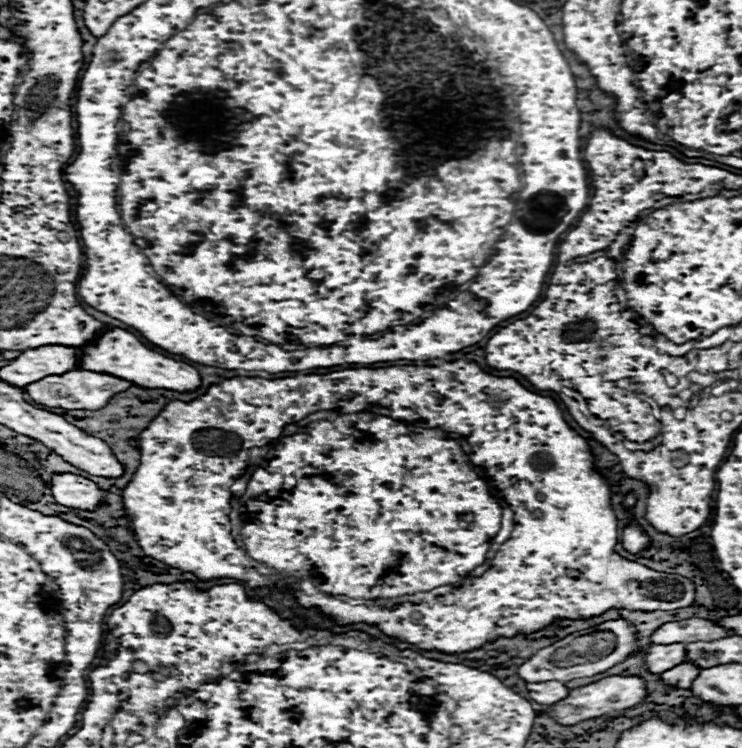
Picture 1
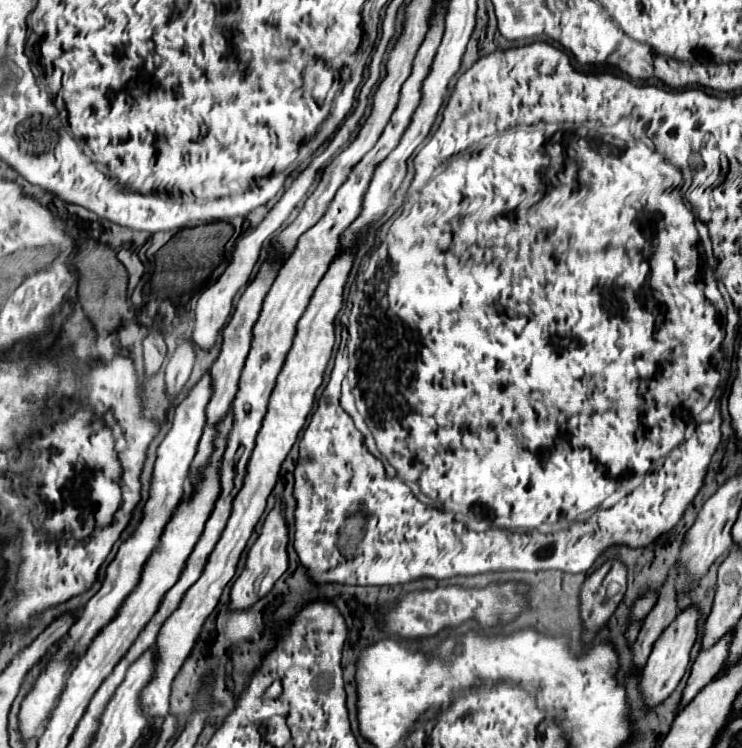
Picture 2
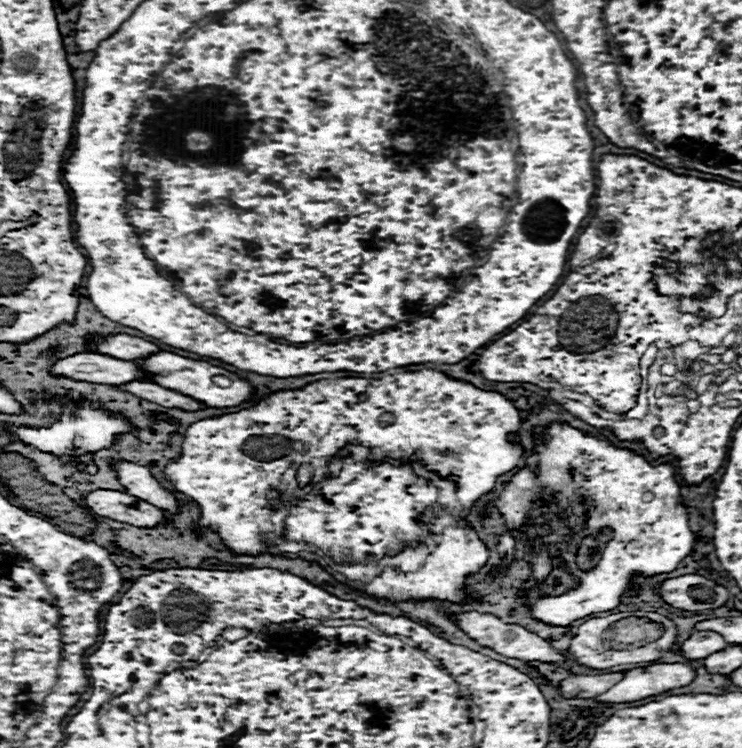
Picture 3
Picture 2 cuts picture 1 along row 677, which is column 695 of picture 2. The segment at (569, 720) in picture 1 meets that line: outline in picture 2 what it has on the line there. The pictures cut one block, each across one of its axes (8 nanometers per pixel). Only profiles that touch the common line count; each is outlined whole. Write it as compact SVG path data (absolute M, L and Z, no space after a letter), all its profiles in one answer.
M688 608L682 614L678 614L676 620L656 640L652 654L648 658L648 664L642 672L642 680L640 680L640 694L646 702L646 708L654 708L656 704L662 704L674 692L678 682L682 680L686 664L688 664L688 654L696 640L696 620L698 620L698 610Z

